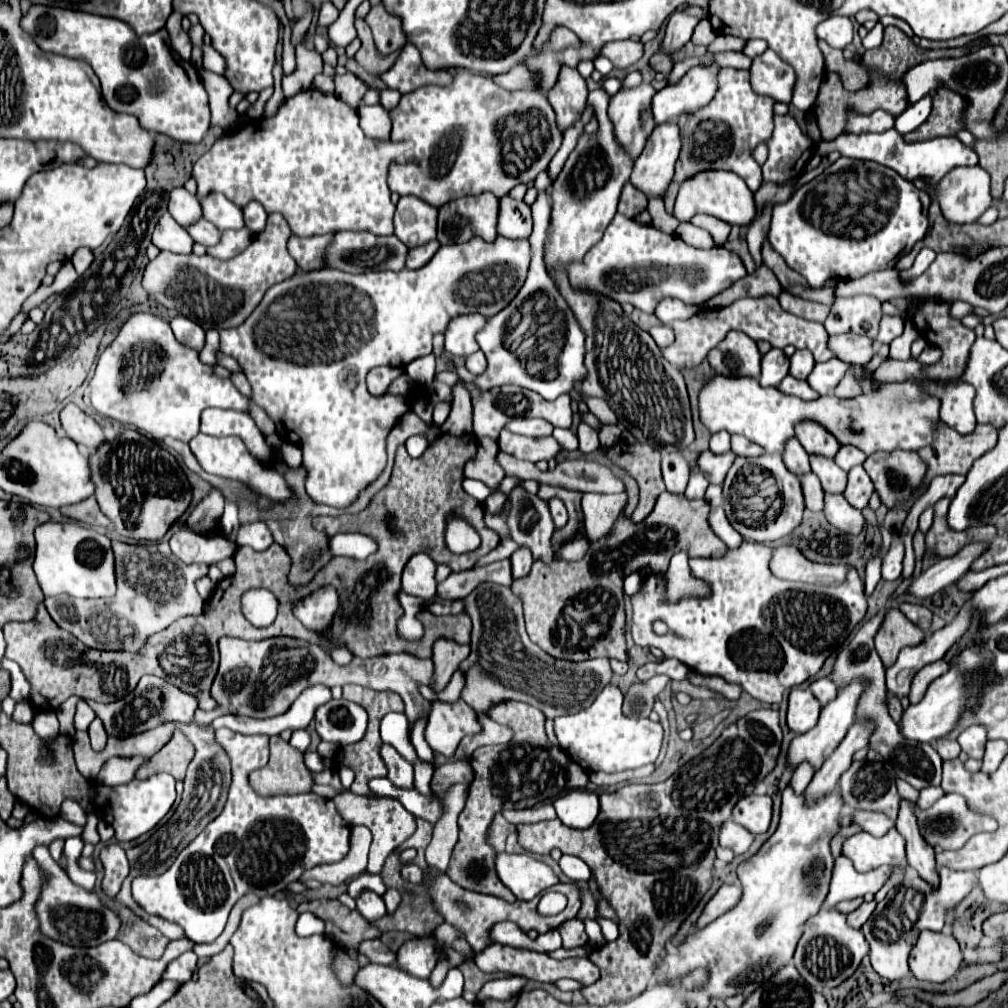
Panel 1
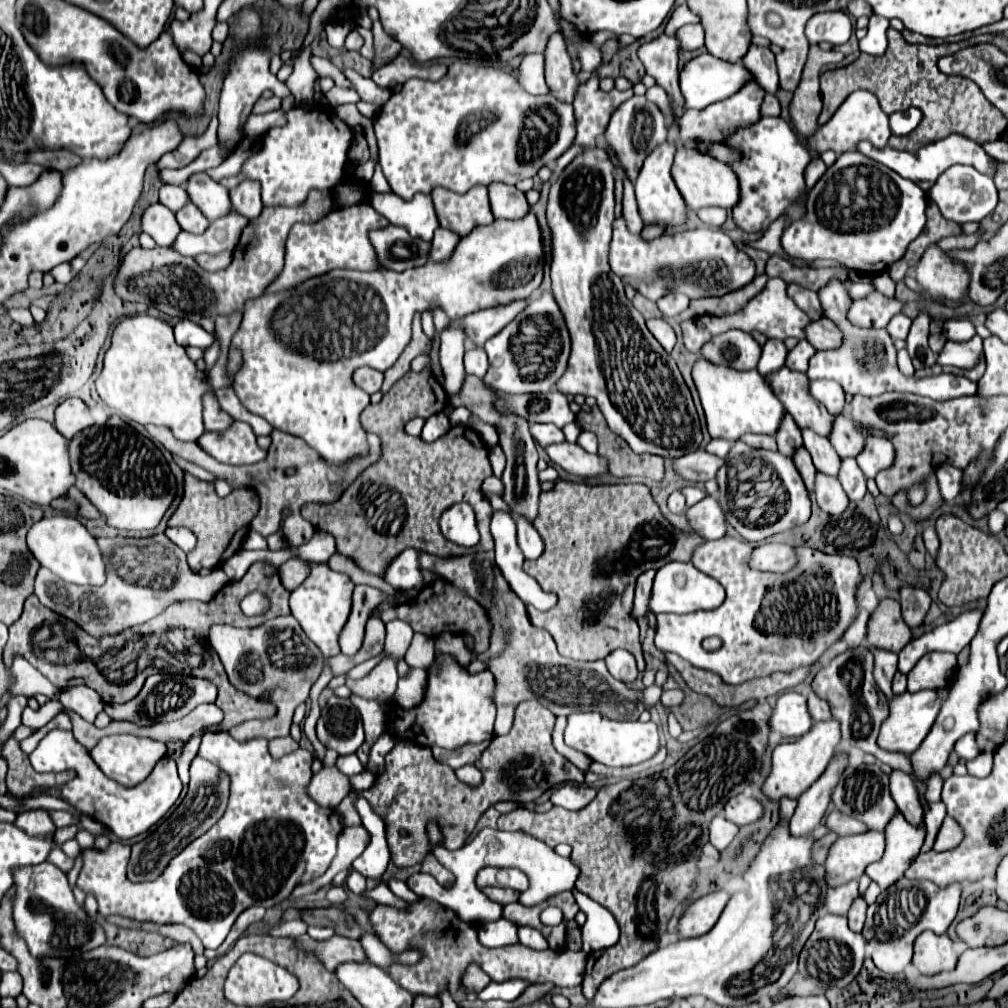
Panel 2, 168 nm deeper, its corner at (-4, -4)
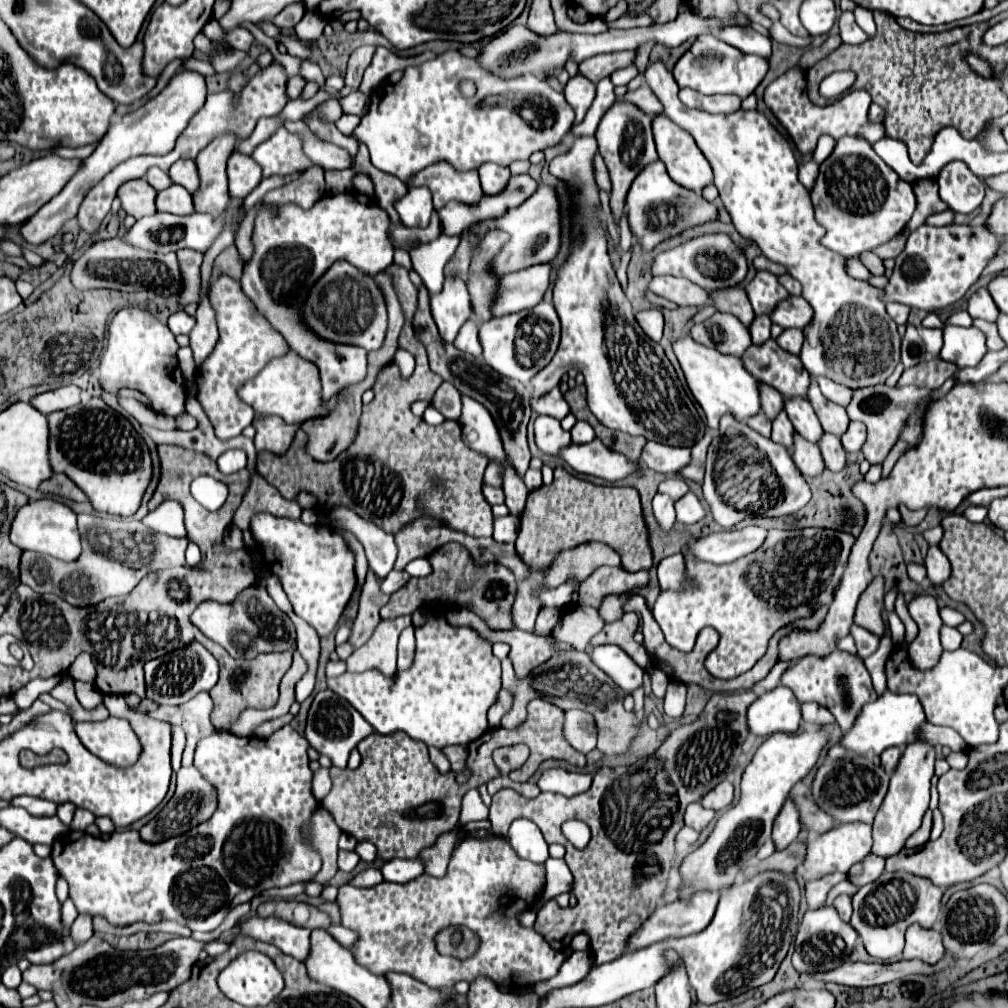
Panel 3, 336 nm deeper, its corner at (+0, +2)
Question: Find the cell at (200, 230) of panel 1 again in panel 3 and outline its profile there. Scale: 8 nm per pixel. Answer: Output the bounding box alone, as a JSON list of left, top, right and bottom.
[156,184,194,214]

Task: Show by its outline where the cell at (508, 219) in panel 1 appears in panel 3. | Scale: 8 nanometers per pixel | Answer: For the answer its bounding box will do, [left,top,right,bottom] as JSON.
[478,164,510,194]

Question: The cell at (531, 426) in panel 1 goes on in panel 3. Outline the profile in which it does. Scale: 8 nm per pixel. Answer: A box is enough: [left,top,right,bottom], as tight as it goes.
[534,416,572,456]

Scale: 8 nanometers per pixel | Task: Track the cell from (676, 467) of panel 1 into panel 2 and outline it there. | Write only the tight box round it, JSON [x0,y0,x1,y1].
[668,492,686,514]

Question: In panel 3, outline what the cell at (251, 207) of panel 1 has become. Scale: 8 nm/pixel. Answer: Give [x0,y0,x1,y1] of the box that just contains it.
[228,150,262,198]

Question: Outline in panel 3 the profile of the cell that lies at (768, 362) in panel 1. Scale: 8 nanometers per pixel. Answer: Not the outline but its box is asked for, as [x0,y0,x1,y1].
[750,316,770,344]

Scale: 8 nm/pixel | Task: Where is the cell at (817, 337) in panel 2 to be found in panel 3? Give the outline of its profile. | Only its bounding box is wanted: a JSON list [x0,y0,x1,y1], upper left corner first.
[770,296,812,328]

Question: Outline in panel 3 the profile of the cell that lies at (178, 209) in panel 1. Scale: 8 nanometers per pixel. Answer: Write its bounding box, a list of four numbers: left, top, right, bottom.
[144,168,172,190]

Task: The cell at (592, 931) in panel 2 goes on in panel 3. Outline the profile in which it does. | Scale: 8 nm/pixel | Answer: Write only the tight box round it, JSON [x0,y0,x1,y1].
[544,858,572,898]

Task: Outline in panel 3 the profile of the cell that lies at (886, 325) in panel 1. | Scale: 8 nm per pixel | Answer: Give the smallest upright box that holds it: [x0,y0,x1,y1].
[886,302,910,324]

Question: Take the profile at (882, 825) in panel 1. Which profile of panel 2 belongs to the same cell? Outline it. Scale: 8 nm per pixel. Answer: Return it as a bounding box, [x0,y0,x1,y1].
[826,810,868,836]

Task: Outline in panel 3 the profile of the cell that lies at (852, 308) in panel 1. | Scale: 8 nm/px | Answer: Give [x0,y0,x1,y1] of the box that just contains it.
[884,226,1000,310]

